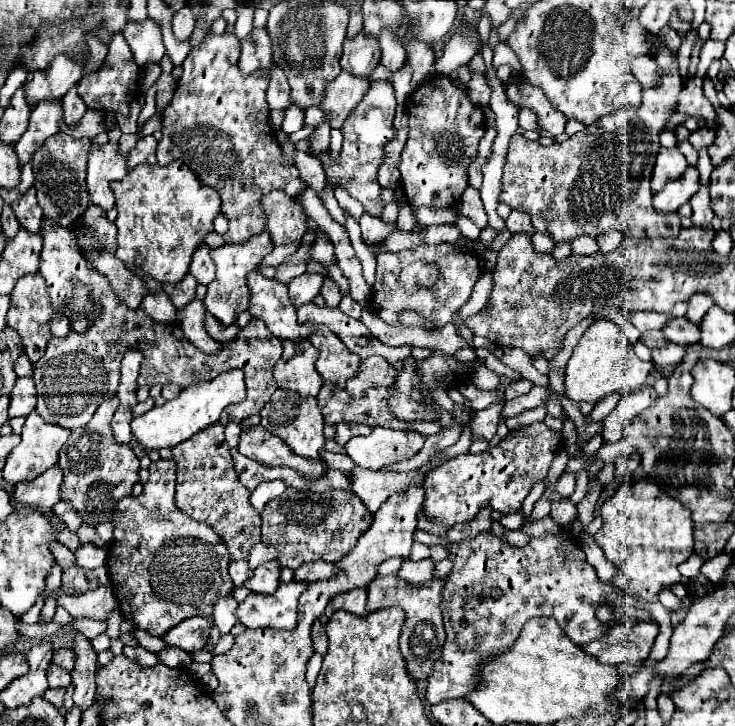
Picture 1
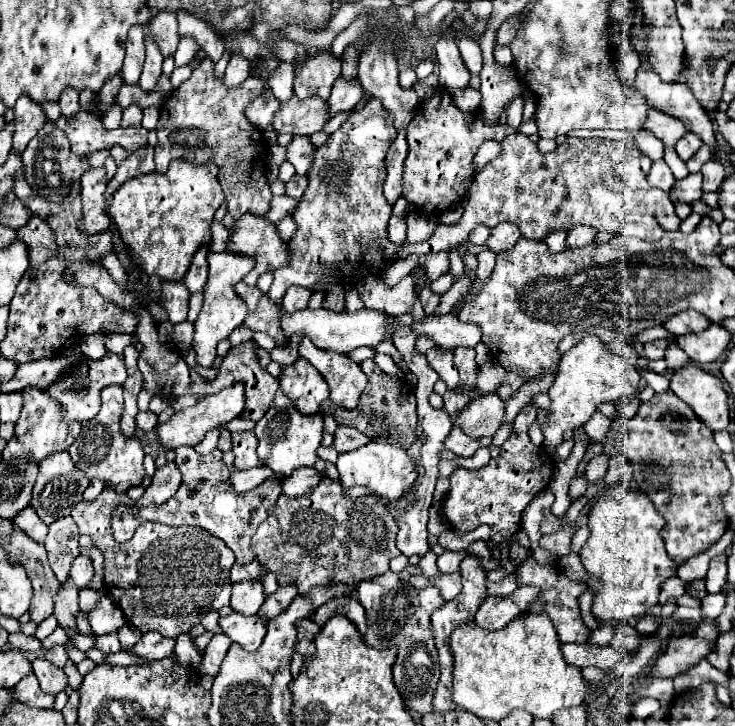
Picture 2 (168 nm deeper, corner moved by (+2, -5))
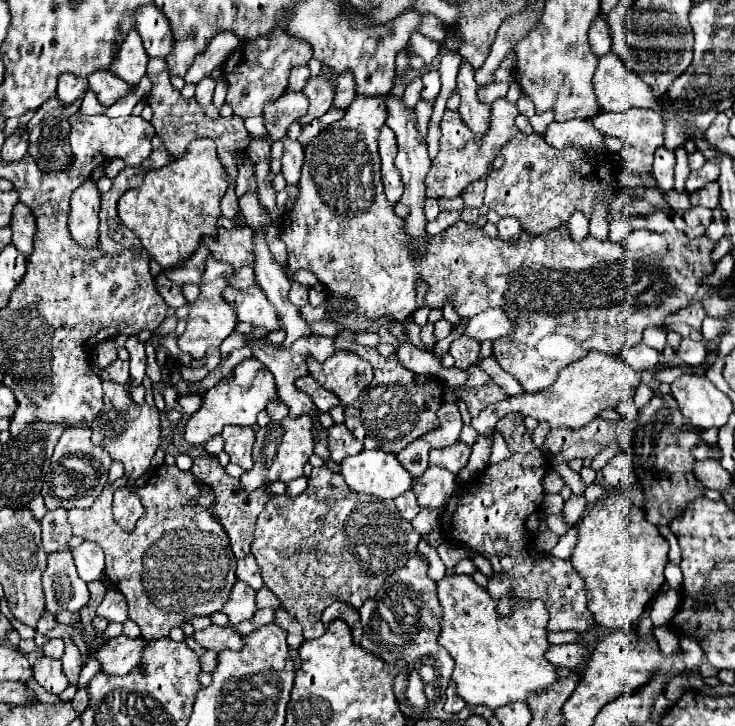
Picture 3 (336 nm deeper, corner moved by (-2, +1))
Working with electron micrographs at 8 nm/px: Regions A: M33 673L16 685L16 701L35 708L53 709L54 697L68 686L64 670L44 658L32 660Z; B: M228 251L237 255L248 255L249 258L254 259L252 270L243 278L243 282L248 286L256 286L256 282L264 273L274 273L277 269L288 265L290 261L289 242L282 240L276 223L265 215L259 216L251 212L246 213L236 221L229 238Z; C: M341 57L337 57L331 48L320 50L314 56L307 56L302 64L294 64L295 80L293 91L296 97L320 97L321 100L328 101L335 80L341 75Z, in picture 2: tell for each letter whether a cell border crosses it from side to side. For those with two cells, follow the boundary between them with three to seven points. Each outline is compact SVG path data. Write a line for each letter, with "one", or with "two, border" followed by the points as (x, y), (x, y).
A: two, border (33, 672), (38, 685), (48, 694), (54, 695)
B: one
C: one

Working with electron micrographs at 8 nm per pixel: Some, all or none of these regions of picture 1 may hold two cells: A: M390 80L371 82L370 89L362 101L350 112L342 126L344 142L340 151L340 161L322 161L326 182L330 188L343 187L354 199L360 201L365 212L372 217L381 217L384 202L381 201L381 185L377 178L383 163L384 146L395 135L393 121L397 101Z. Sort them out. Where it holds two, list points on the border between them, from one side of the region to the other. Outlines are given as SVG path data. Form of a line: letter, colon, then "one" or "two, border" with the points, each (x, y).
A: one

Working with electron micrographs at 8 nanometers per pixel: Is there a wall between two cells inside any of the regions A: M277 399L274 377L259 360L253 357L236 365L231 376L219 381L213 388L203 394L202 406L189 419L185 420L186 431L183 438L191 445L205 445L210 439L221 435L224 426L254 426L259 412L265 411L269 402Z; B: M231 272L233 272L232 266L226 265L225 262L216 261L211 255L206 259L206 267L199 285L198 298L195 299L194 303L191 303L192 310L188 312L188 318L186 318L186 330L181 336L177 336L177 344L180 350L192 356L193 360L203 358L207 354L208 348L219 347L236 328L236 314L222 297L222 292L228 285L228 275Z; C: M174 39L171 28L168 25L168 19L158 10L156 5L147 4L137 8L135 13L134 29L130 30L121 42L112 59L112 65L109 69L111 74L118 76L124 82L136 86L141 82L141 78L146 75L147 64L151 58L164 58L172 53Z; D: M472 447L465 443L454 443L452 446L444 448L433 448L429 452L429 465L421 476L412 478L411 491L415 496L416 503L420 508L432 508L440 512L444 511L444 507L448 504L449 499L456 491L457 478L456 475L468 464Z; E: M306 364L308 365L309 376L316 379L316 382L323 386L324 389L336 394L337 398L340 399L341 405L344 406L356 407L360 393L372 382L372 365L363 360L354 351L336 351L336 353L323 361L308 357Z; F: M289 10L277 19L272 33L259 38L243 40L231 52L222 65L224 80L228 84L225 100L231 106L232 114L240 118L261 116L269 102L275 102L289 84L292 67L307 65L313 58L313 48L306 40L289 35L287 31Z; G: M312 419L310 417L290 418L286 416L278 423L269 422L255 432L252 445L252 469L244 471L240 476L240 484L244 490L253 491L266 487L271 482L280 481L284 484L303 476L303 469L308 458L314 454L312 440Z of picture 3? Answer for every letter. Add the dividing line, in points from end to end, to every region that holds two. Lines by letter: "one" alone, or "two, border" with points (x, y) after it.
A: one
B: one
C: two, border (135, 29), (141, 39), (145, 54), (149, 58)
D: two, border (429, 465), (439, 465), (455, 475)
E: one
F: one
G: one

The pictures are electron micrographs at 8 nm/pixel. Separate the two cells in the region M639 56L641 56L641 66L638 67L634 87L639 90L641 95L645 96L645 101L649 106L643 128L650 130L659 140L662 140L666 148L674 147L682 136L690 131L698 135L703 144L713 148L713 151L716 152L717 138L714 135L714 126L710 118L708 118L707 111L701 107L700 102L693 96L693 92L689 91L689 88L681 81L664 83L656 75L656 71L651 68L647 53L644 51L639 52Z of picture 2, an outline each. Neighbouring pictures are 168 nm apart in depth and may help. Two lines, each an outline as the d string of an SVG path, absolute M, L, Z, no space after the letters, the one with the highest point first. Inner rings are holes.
M644 51L639 52L639 56L641 56L641 66L638 67L634 87L639 90L641 95L645 96L645 101L647 106L649 106L649 109L665 112L665 115L670 115L675 119L679 119L691 133L693 132L702 139L703 144L713 148L713 151L716 152L717 138L714 135L714 126L712 125L710 118L708 118L707 111L701 107L700 102L693 96L693 92L689 91L689 88L685 83L681 83L681 81L664 83L659 79L659 76L656 75L656 71L651 68L647 53Z
M648 109L643 128L650 130L659 140L662 140L666 148L674 147L689 131L679 119L665 115L665 112L656 109Z

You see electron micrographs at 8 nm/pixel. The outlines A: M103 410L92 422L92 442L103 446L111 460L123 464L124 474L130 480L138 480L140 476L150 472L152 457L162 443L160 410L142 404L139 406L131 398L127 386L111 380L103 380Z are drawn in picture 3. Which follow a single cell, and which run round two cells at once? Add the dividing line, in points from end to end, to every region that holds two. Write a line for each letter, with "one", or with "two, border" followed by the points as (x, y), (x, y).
A: one

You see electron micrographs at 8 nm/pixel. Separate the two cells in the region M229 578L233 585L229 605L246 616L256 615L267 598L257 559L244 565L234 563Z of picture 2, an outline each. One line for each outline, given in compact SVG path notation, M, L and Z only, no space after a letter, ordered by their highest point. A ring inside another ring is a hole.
M257 559L250 562L249 564L232 565L232 569L230 569L230 581L232 585L236 584L236 582L240 582L243 580L257 580L261 579L259 573L259 562Z
M261 579L236 582L231 590L230 606L246 616L256 615L267 595Z

